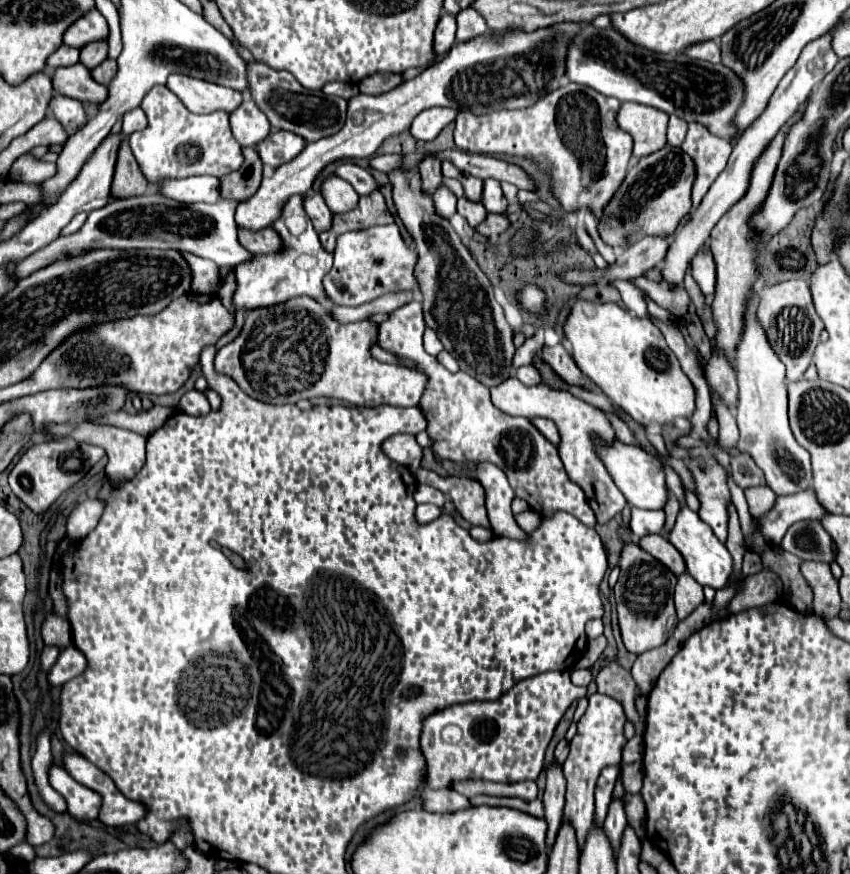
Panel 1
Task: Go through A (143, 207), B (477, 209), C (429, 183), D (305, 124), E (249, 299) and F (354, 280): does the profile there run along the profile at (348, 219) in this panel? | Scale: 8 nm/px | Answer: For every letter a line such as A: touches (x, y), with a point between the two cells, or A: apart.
A: apart
B: apart
C: apart
D: apart
E: touches (322, 246)
F: touches (358, 231)

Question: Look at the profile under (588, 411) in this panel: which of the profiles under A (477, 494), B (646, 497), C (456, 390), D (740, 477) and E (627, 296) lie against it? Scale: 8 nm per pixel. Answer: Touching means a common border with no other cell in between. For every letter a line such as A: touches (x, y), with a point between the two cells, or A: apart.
A: apart
B: touches (603, 463)
C: touches (576, 484)
D: apart
E: apart

